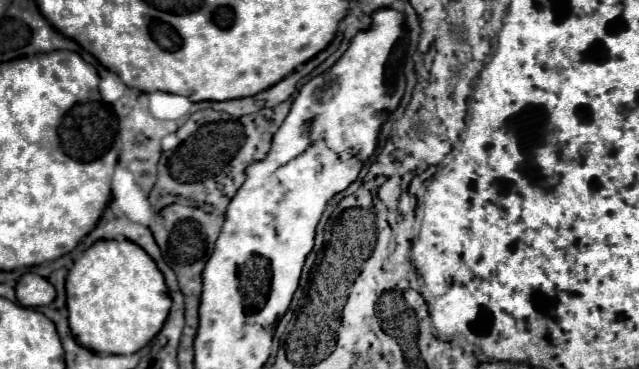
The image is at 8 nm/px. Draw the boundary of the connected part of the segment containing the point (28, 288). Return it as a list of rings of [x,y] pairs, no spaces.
[[[24,273],[16,285],[16,297],[24,307],[42,307],[54,301],[56,289],[48,283],[48,279],[36,273]]]

